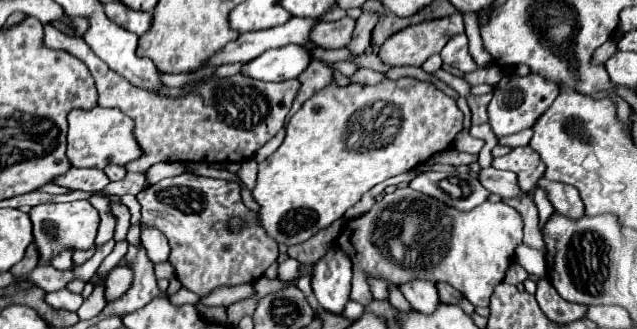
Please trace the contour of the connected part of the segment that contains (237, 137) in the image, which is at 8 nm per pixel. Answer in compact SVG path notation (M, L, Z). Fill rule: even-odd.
M45 25L45 45L51 49L65 49L79 57L95 77L101 107L117 107L133 119L133 137L141 147L141 159L127 163L129 173L145 173L155 163L243 163L255 151L275 137L289 113L289 95L283 97L283 83L265 83L249 79L247 75L231 77L203 77L189 81L183 97L161 97L145 89L133 87L121 75L111 71L81 37L69 37L55 27Z

